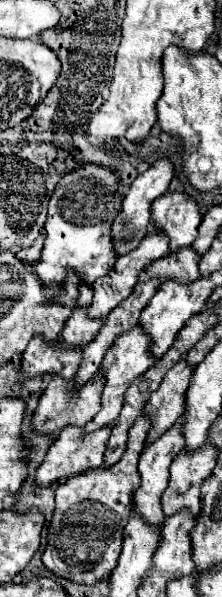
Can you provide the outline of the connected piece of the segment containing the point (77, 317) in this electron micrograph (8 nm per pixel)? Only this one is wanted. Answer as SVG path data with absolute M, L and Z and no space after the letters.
M78 288L78 290L80 290L80 296L76 300L74 314L66 320L66 326L60 334L62 348L68 348L68 350L76 350L76 348L86 346L88 342L92 342L102 326L102 320L100 320L100 324L96 324L96 320L88 320L88 316L86 316L88 304L92 300L92 288Z

